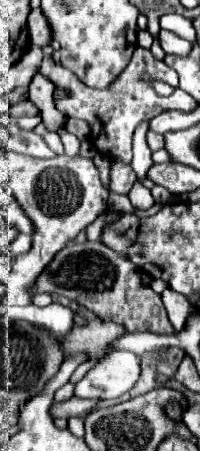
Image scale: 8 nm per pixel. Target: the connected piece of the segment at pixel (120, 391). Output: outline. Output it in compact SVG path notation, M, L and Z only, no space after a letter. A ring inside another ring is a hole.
M112 351L76 383L76 397L116 399L130 391L138 379L140 357L130 351Z

